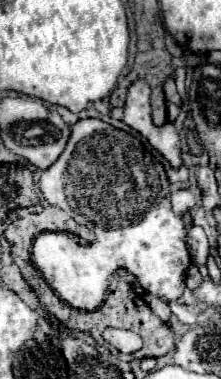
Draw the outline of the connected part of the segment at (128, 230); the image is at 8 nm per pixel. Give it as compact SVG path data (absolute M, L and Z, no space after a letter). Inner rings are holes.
M78 120L62 156L42 172L40 190L48 204L62 208L96 234L92 244L82 244L74 234L56 232L42 232L34 238L32 262L64 302L78 310L96 310L104 300L110 276L120 268L134 274L146 292L164 302L174 302L182 296L186 288L184 276L190 266L188 230L182 216L172 212L170 182L164 166L132 134L102 120ZM94 168L100 174L96 184L88 178ZM68 188L78 192L72 202L66 196ZM100 204L106 204L102 212Z

